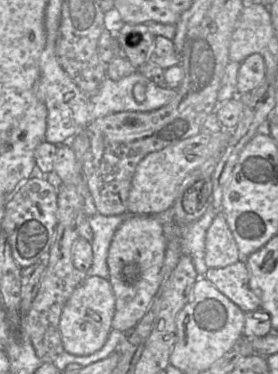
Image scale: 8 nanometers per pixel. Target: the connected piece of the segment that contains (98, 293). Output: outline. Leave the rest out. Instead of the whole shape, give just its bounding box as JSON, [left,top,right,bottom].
[59,276,115,356]

